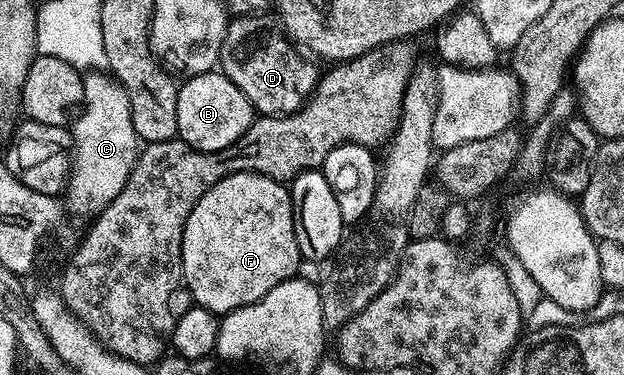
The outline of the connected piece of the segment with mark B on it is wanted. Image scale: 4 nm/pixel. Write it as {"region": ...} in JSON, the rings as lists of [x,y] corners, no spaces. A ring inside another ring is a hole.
{"region":[[[192,74],[184,82],[187,83],[179,86],[177,96],[178,137],[194,150],[216,154],[221,148],[229,148],[229,144],[237,141],[255,121],[255,107],[226,74]]]}

